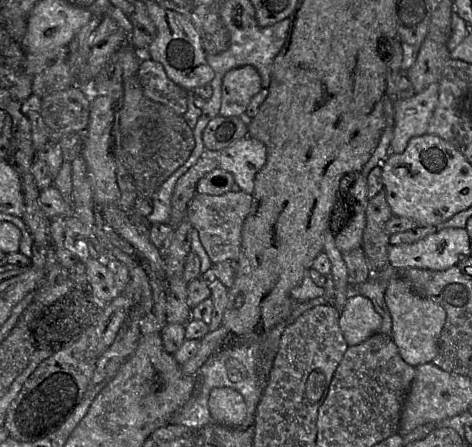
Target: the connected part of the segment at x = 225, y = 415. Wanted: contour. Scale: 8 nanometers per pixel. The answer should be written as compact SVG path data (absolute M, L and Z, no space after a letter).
M228 387L212 389L208 407L212 419L225 427L238 427L246 416L246 404L242 395Z

